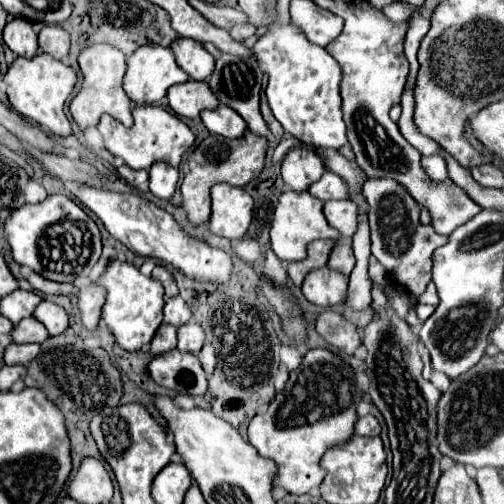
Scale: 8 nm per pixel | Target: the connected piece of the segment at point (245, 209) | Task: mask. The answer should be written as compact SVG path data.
M215 184L211 188L213 208L209 230L223 238L243 238L253 218L253 198L237 186Z

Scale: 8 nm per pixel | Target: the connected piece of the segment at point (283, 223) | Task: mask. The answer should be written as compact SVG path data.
M283 192L275 208L275 218L271 226L271 250L275 252L275 256L283 262L303 260L307 256L307 244L321 238L341 238L341 234L333 230L323 216L323 202L309 192Z

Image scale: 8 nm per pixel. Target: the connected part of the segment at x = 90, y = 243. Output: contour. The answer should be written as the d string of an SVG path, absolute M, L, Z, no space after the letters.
M63 194L49 196L39 204L21 206L5 222L5 234L13 260L53 282L75 282L87 276L101 256L101 232L97 224L81 206Z

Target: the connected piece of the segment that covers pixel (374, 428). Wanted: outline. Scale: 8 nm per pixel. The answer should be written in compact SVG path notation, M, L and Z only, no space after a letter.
M367 414L367 416L363 416L363 418L357 420L355 434L359 434L359 436L379 436L381 434L381 426L379 426L379 422L377 422L375 416Z

